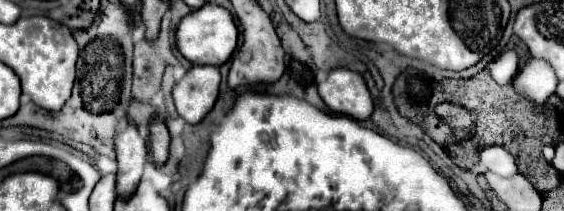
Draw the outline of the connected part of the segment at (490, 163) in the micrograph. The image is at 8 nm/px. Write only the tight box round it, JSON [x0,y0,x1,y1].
[480,146,518,176]

